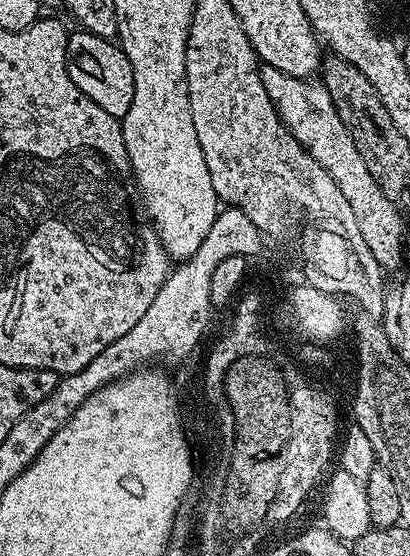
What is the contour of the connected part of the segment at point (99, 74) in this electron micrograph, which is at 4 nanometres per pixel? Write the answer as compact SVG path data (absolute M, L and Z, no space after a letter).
M84 31L76 32L69 33L69 42L65 44L65 62L71 83L75 83L75 87L87 95L87 99L99 103L107 115L118 119L125 117L127 107L131 107L131 99L135 95L135 79L127 55L121 50L120 44L110 38Z

